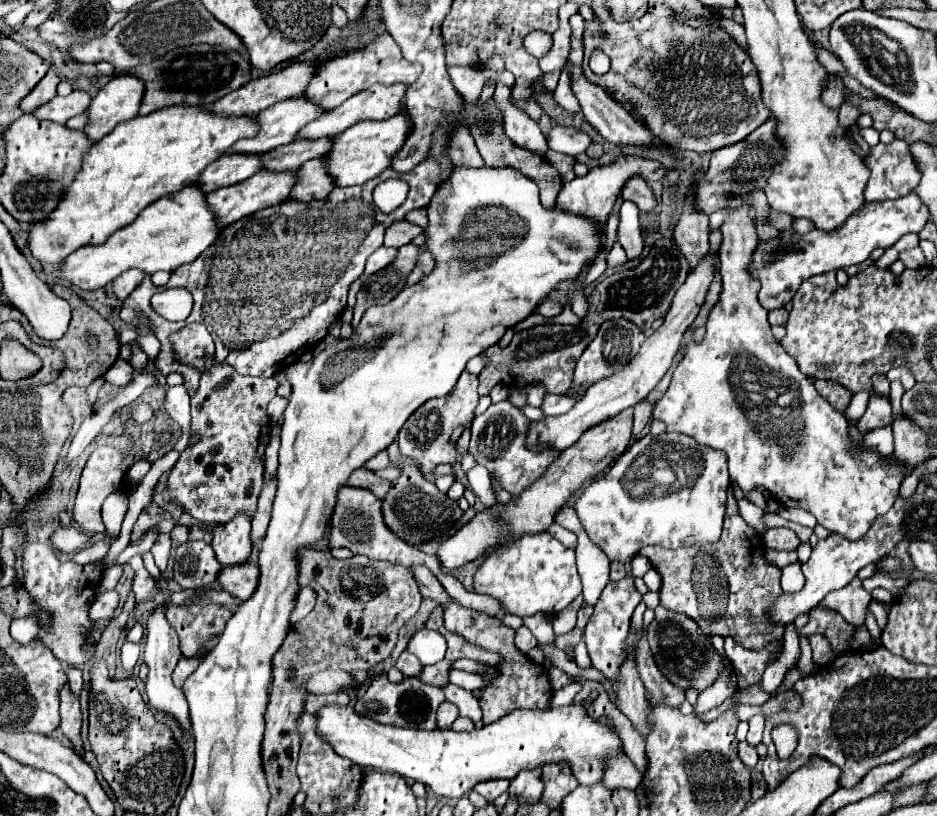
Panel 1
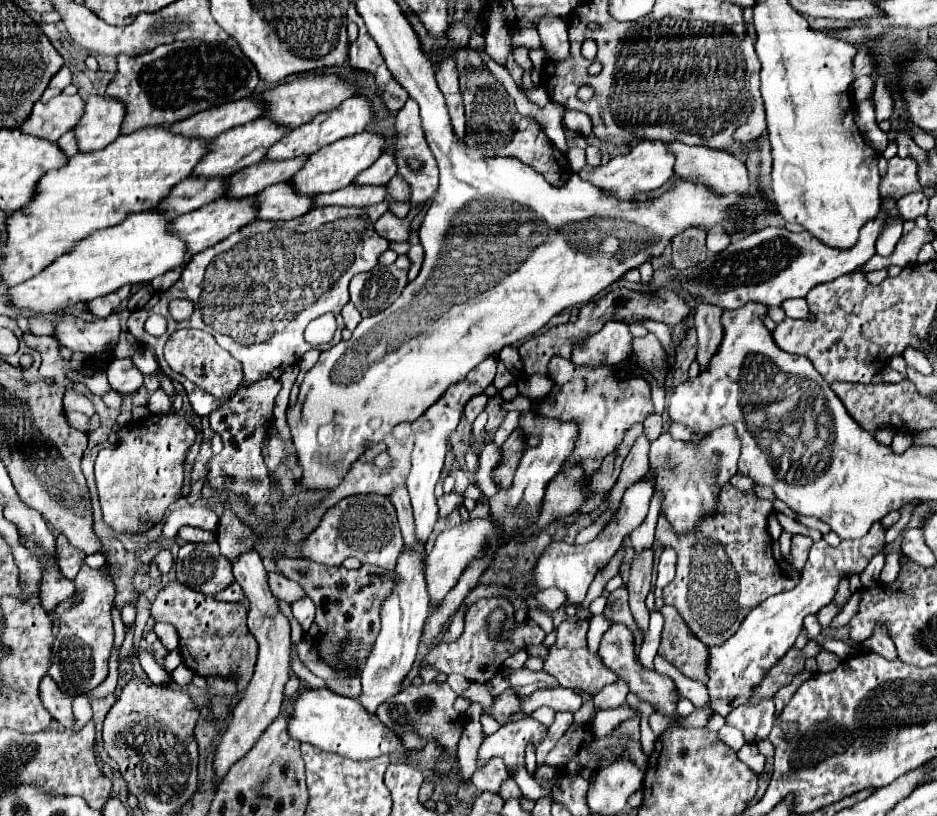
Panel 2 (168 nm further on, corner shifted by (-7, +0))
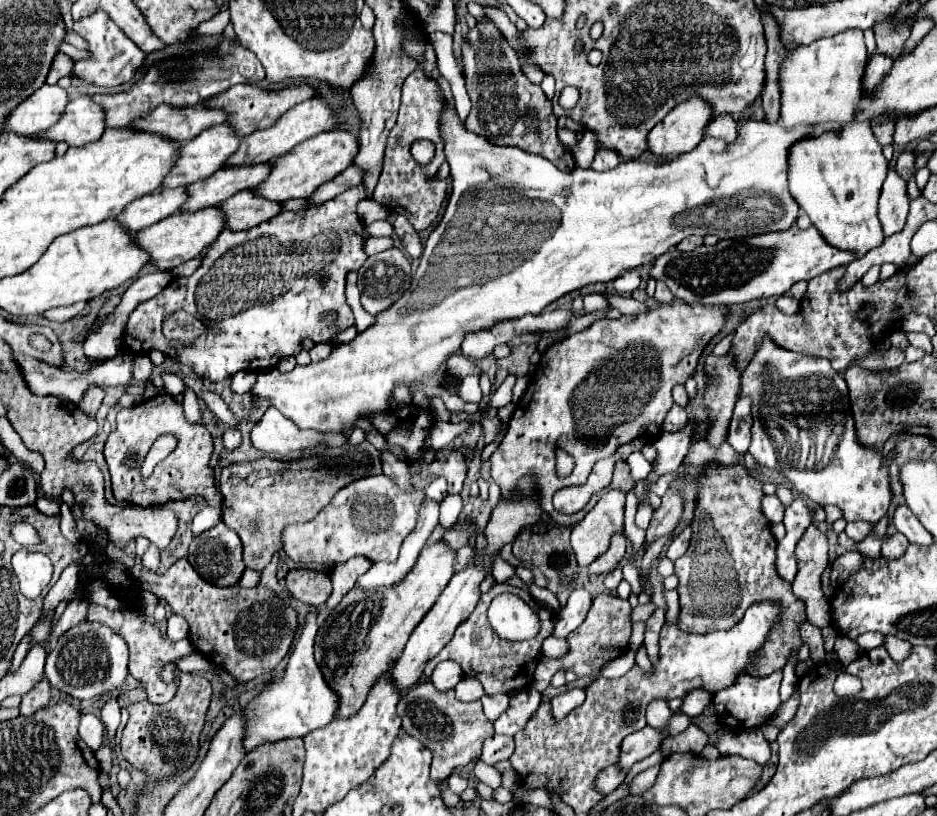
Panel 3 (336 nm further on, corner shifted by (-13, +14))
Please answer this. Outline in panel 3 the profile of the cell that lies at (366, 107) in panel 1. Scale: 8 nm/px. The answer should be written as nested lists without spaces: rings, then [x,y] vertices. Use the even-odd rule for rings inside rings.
[[[313,98],[313,100],[305,100],[297,106],[293,106],[291,110],[287,110],[271,128],[265,128],[265,130],[257,130],[249,136],[245,136],[241,140],[241,146],[237,148],[237,152],[233,152],[229,156],[229,160],[225,162],[225,168],[229,166],[239,166],[239,164],[263,164],[263,162],[271,162],[273,158],[289,152],[293,146],[297,146],[299,142],[319,134],[319,132],[325,132],[325,130],[331,130],[333,124],[335,124],[335,116],[331,114],[331,108],[321,102],[319,98]]]

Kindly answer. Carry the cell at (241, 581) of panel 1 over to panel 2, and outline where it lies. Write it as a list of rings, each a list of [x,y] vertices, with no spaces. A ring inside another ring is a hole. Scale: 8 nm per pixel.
[[[269,572],[269,588],[273,592],[273,596],[277,600],[285,600],[285,602],[295,602],[295,598],[303,598],[305,592],[297,582],[287,580],[283,574],[279,572]]]

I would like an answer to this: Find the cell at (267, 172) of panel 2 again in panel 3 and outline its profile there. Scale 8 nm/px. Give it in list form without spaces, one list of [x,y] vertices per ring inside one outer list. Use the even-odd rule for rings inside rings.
[[[269,164],[221,168],[213,176],[187,186],[187,202],[179,208],[179,212],[199,212],[209,208],[217,204],[217,200],[225,200],[241,190],[253,188],[253,184],[261,184],[267,174]]]

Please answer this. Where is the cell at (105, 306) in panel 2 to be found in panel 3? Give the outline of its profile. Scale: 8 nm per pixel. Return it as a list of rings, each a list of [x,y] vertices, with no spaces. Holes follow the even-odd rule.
[[[85,302],[73,304],[69,308],[53,308],[49,312],[43,312],[43,318],[47,318],[47,320],[59,320],[63,324],[63,322],[69,322],[73,316],[77,316],[83,308],[85,308]]]

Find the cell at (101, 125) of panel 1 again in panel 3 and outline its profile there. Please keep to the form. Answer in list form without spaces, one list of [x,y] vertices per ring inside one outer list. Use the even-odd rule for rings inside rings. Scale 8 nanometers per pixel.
[[[79,96],[67,104],[57,124],[33,138],[67,142],[69,146],[85,146],[99,140],[103,130],[105,114],[101,112],[101,108],[97,108],[97,104],[93,104],[89,96]]]

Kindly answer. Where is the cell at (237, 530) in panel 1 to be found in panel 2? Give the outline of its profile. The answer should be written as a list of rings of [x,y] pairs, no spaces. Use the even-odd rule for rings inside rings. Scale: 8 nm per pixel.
[[[253,548],[249,552],[239,554],[235,558],[235,562],[231,562],[231,564],[233,564],[235,582],[241,584],[241,588],[247,594],[247,600],[251,604],[249,606],[249,630],[257,638],[259,656],[257,656],[257,664],[255,664],[255,674],[253,674],[245,694],[237,702],[237,706],[233,710],[233,716],[231,716],[231,724],[225,730],[221,744],[217,746],[217,752],[215,752],[217,780],[227,774],[227,770],[231,768],[231,764],[235,760],[239,760],[239,758],[243,758],[247,754],[247,750],[259,740],[263,730],[275,720],[275,716],[281,710],[283,688],[285,688],[285,684],[289,680],[291,630],[289,630],[287,618],[277,608],[277,598],[267,590],[267,570],[261,564],[261,556]]]

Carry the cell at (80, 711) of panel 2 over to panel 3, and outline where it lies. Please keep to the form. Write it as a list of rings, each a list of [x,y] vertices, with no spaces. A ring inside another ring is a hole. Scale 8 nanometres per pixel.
[[[83,714],[81,722],[79,722],[79,736],[95,752],[103,746],[105,724],[101,720],[97,720],[97,716],[93,716],[93,714]]]

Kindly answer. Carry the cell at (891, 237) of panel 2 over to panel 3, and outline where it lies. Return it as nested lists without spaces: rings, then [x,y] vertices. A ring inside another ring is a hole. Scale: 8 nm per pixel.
[[[891,168],[879,198],[879,220],[883,224],[885,236],[901,232],[909,212],[909,196],[905,180]]]

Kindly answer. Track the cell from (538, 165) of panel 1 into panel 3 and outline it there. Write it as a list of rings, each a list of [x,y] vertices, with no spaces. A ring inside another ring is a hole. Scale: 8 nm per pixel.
[[[483,18],[479,24],[469,28],[465,36],[463,74],[473,102],[465,124],[469,132],[483,136],[497,146],[515,146],[523,152],[543,156],[563,172],[575,168],[571,150],[557,138],[557,118],[551,112],[551,102],[545,98],[541,86],[531,84],[523,74],[515,50],[489,18]]]

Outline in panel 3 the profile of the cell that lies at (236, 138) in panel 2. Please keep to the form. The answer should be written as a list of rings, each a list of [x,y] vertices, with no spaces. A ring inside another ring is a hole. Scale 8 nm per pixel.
[[[217,124],[205,132],[201,132],[197,138],[181,144],[179,154],[175,158],[175,164],[171,168],[171,172],[163,178],[161,188],[177,188],[177,186],[189,186],[197,180],[203,180],[207,176],[211,176],[213,172],[217,172],[219,168],[223,168],[225,160],[239,148],[241,138],[235,136],[235,132],[227,126],[227,124]]]

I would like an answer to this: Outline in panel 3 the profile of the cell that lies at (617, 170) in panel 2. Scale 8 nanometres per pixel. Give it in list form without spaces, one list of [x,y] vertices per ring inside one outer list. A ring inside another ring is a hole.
[[[691,96],[677,104],[651,132],[649,150],[659,156],[679,156],[693,150],[701,140],[705,126],[713,120],[713,108],[701,96]]]

